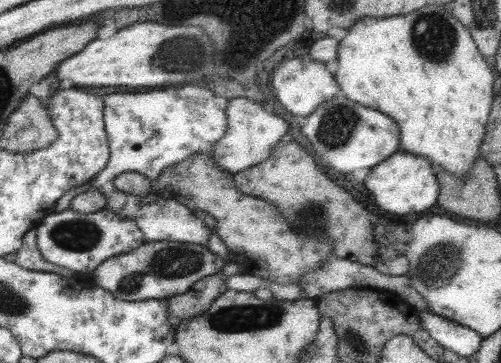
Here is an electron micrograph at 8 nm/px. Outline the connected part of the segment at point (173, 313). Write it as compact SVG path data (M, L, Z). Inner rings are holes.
M220 274L205 276L193 283L183 295L166 298L167 324L174 335L176 327L182 324L182 318L197 316L208 309L208 306L227 289L225 280Z

